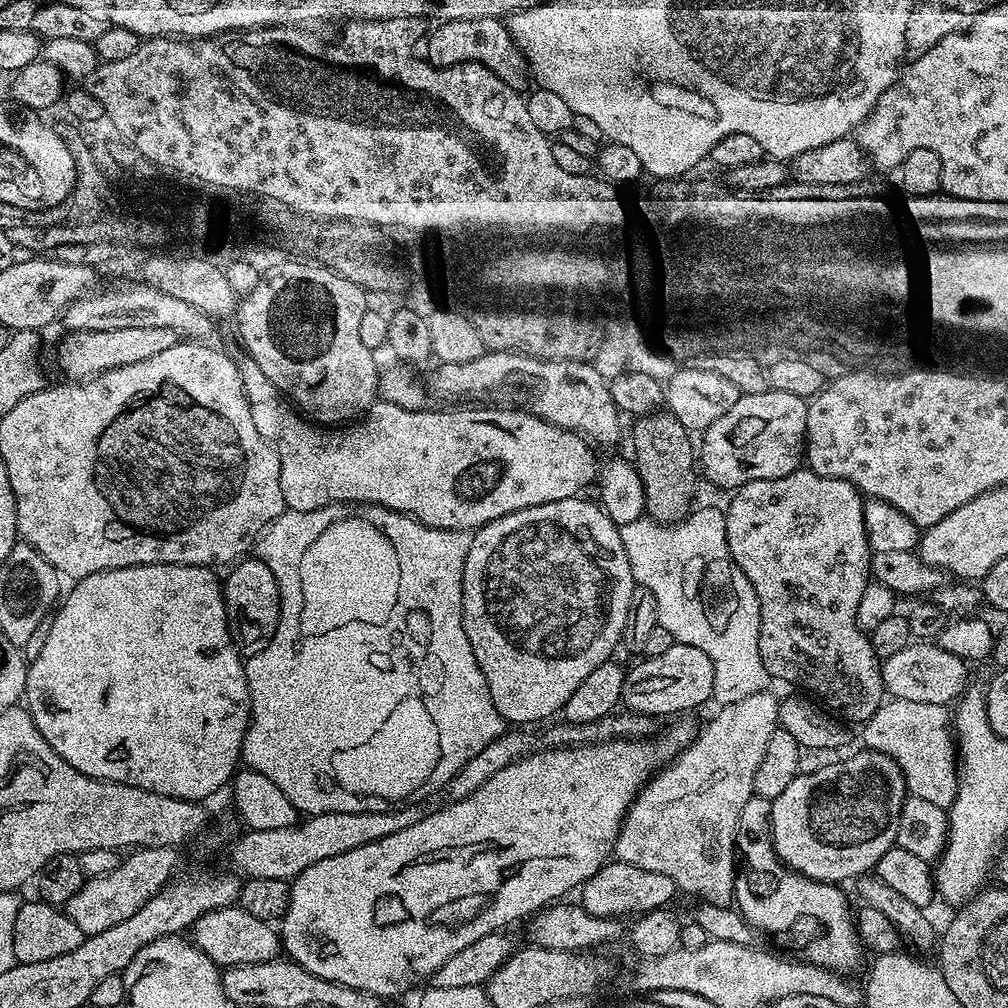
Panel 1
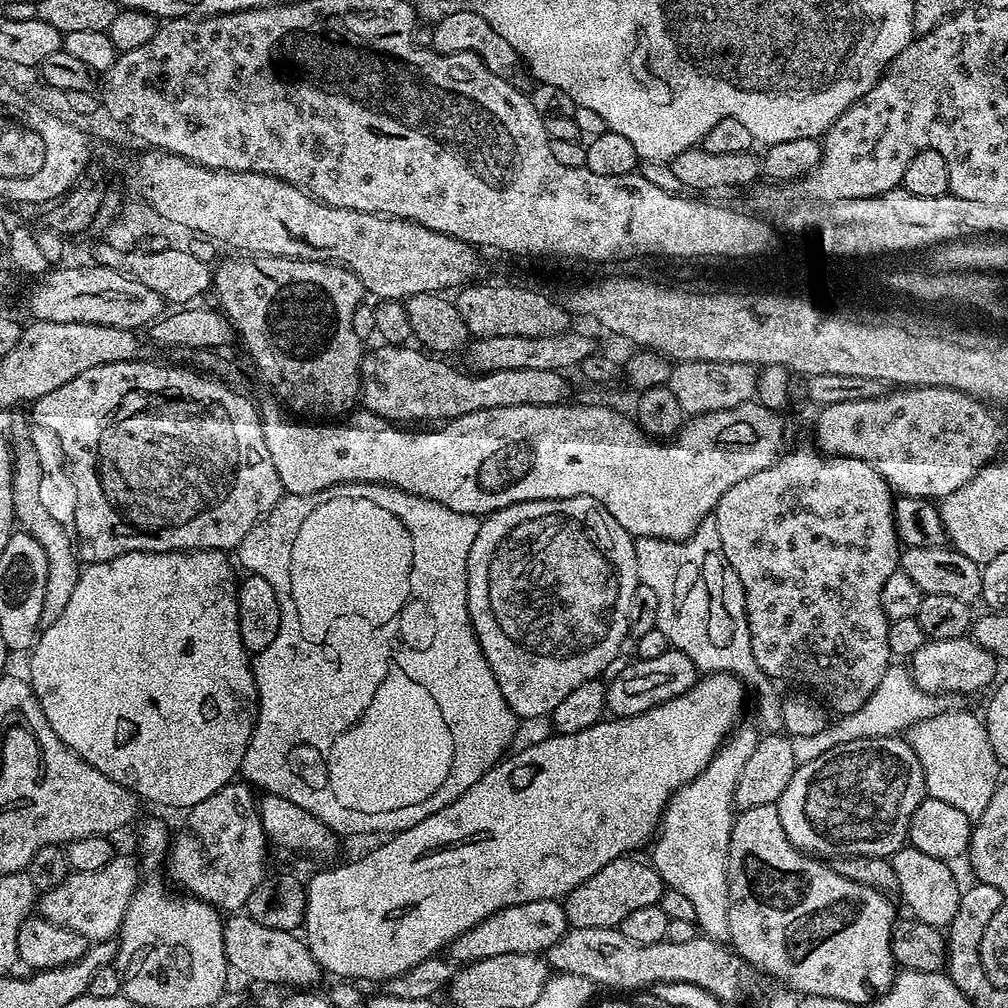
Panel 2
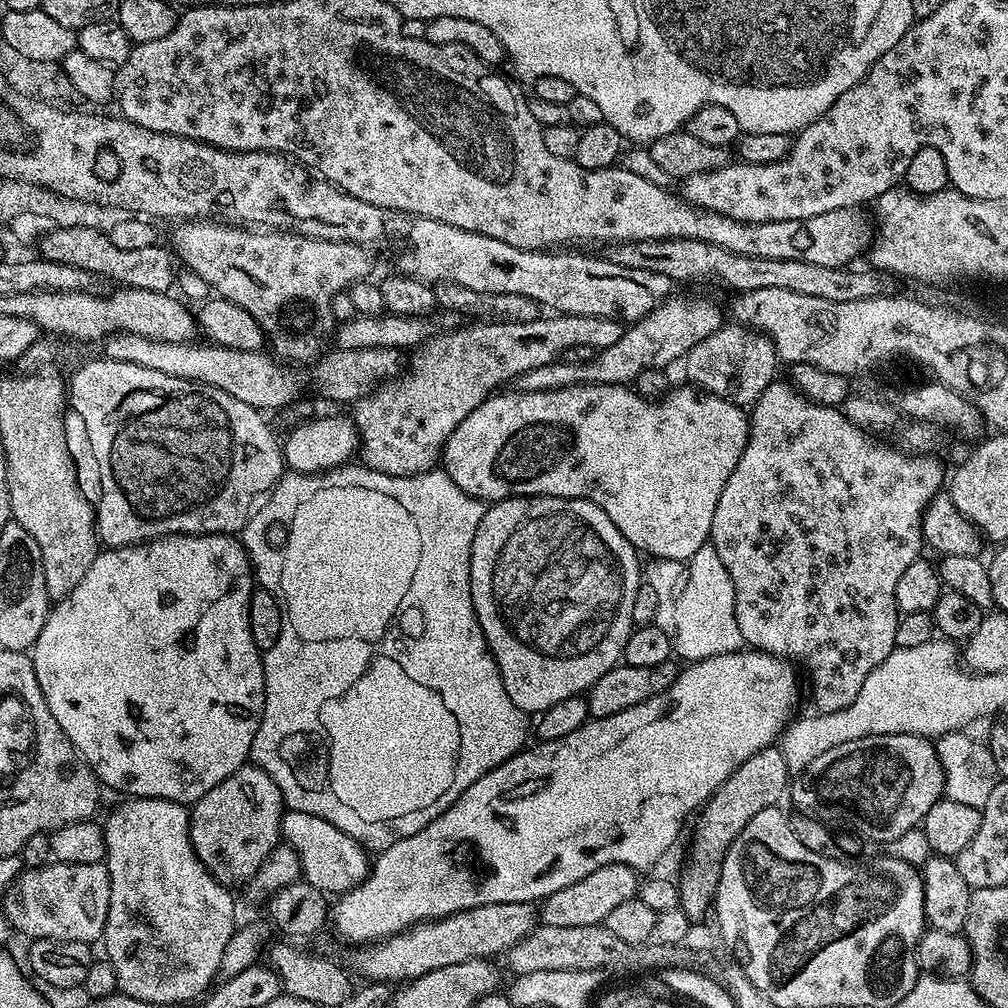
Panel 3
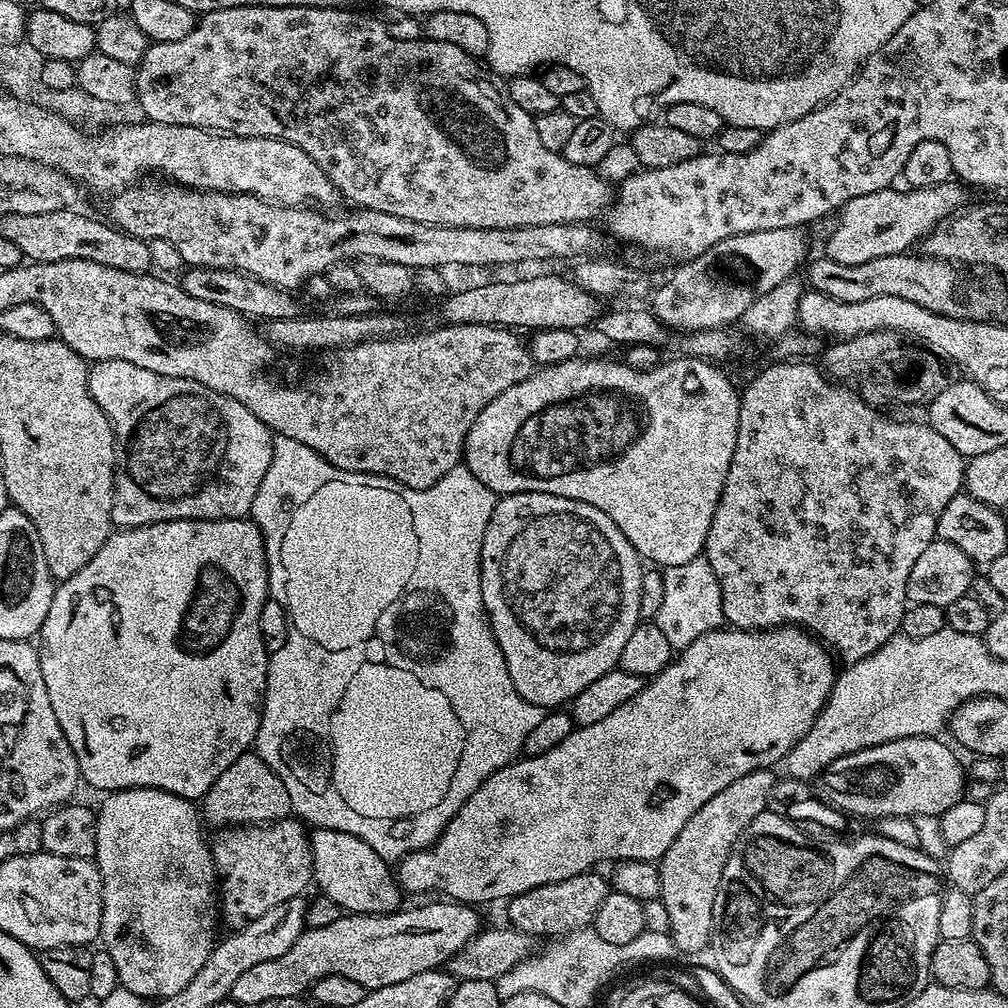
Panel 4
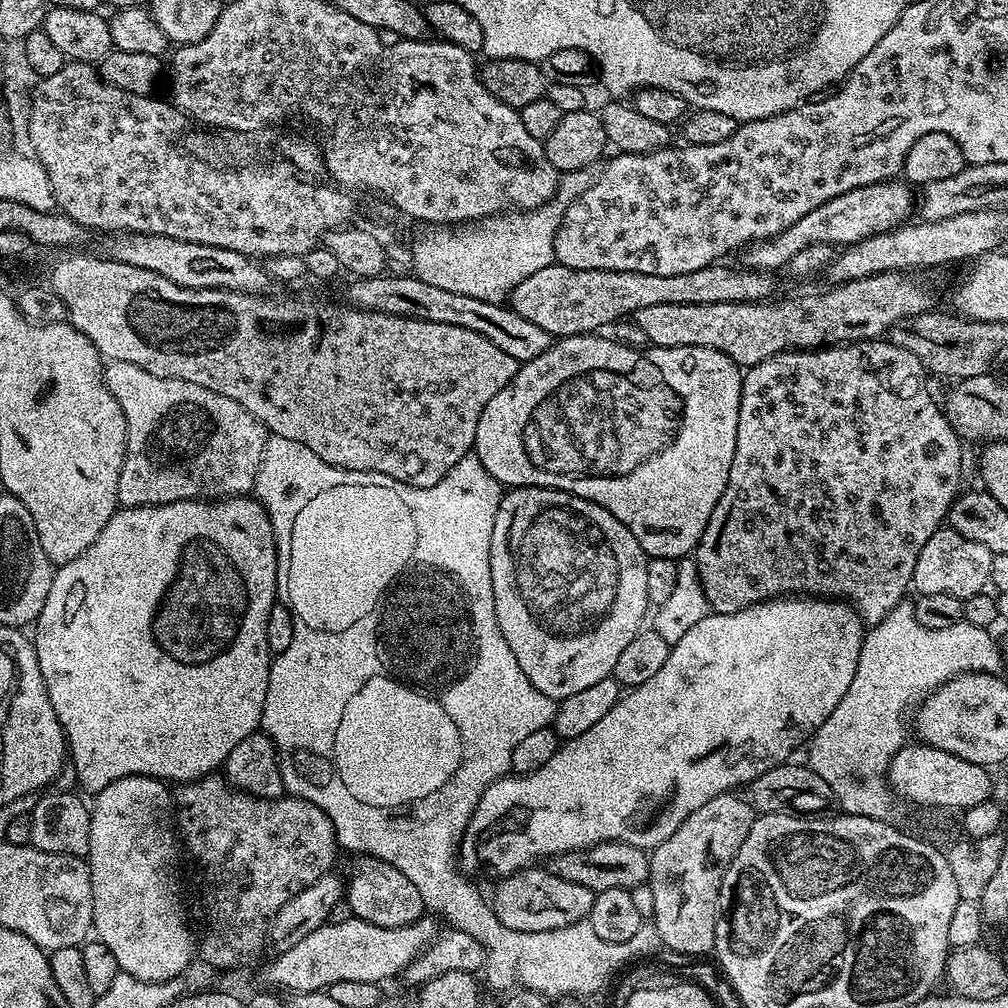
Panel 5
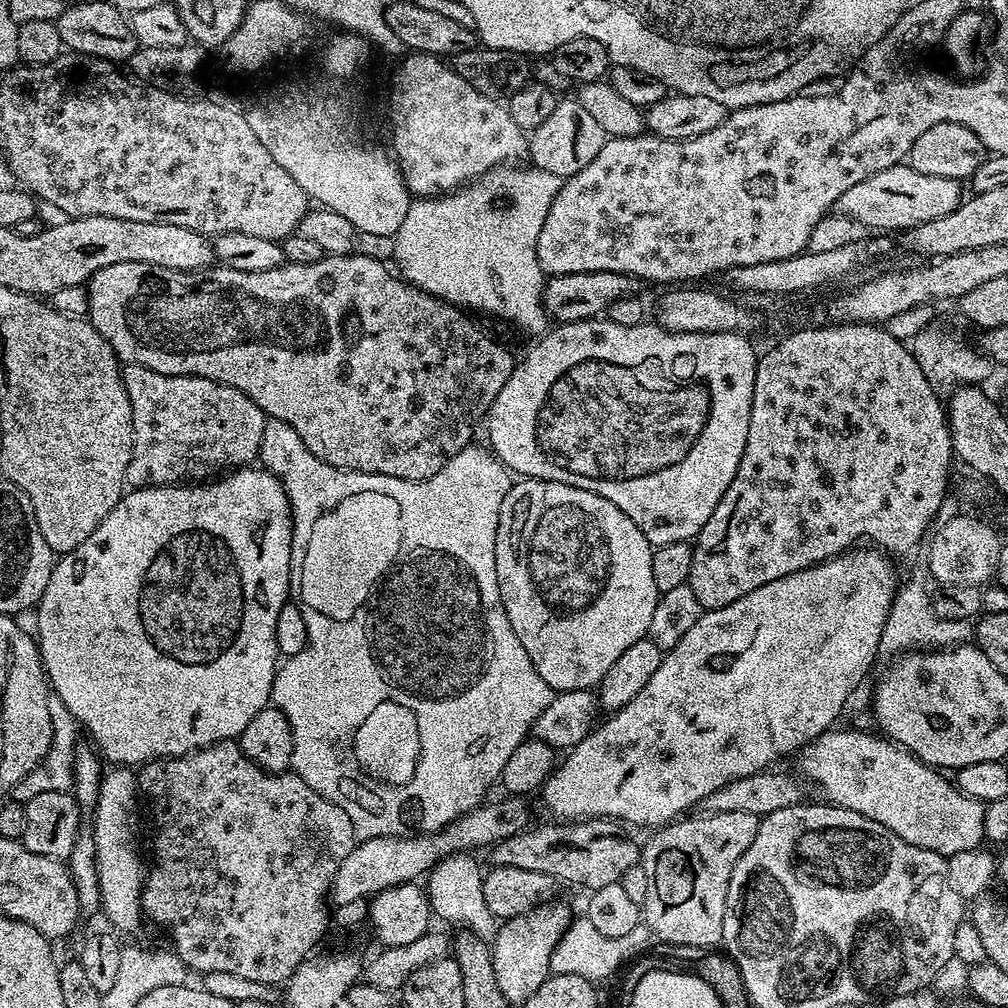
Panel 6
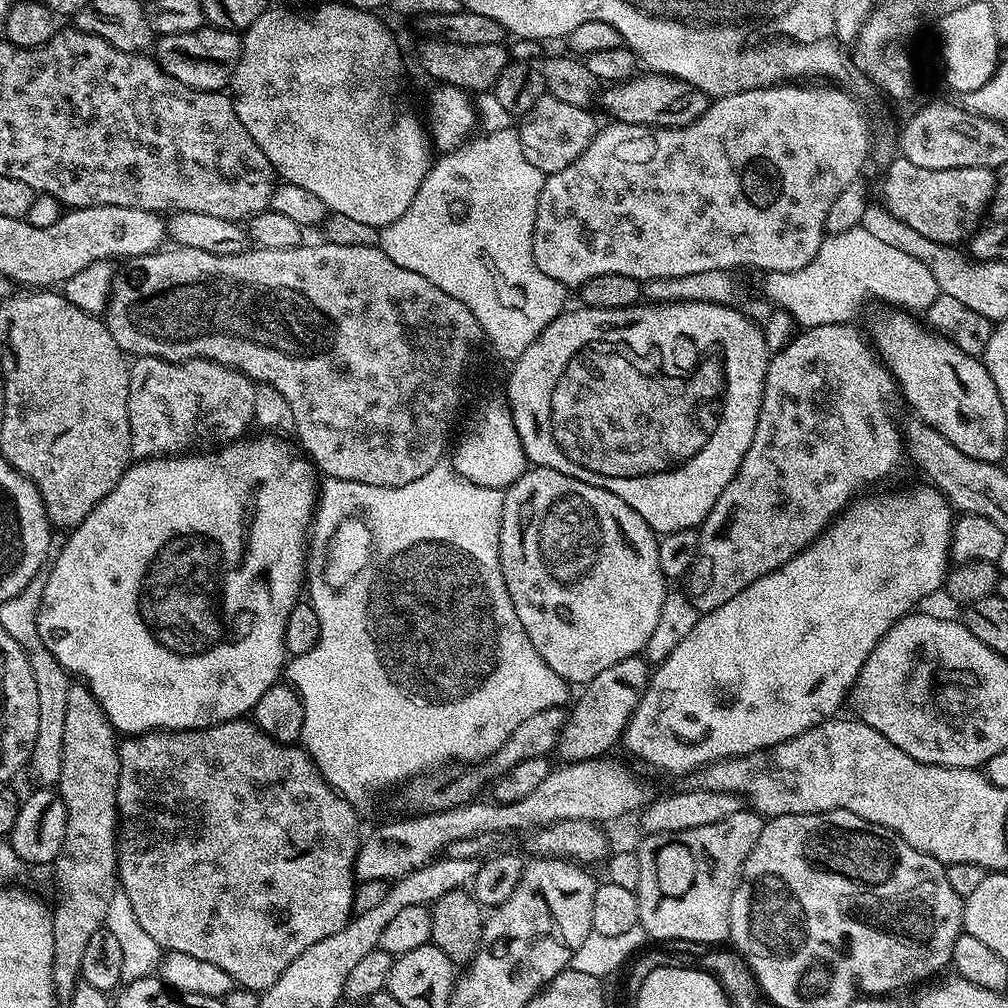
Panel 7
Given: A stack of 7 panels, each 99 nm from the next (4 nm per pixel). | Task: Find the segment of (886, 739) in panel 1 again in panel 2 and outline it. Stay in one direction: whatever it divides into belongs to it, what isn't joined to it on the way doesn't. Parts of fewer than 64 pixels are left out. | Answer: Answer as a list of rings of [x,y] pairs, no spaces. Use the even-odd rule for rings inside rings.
[[[942,710],[937,715],[912,724],[907,729],[904,738],[918,755],[919,762],[922,763],[925,793],[933,800],[947,802],[950,806],[957,807],[974,822],[981,817],[1000,781],[1000,774],[998,774],[1000,765],[994,758],[983,719],[977,713],[974,715],[970,712]]]

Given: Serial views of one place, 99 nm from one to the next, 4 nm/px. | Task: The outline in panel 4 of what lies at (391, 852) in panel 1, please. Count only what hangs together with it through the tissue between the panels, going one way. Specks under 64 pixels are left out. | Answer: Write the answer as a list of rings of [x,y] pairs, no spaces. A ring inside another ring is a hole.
[[[721,626],[715,632],[702,634],[702,638],[694,638],[694,642],[679,649],[672,663],[666,665],[658,675],[651,677],[641,692],[630,698],[630,702],[622,702],[618,710],[610,710],[610,714],[594,722],[594,726],[573,727],[572,733],[562,738],[562,742],[558,742],[554,750],[546,750],[546,754],[537,756],[517,758],[502,770],[490,774],[490,778],[486,778],[482,786],[478,786],[478,790],[474,790],[474,794],[470,794],[470,798],[462,802],[458,814],[450,818],[443,834],[436,839],[431,848],[412,852],[399,861],[400,869],[397,867],[394,875],[401,889],[405,893],[436,892],[432,894],[455,900],[458,904],[481,906],[480,904],[488,904],[491,900],[507,902],[526,890],[574,878],[600,866],[596,864],[602,863],[603,860],[659,861],[660,857],[666,854],[666,850],[670,850],[670,842],[678,838],[678,830],[682,830],[682,826],[686,826],[686,822],[690,822],[690,818],[694,818],[694,814],[702,810],[702,806],[706,806],[706,802],[710,802],[714,794],[726,790],[730,782],[754,770],[771,769],[772,764],[779,765],[789,750],[808,733],[836,684],[838,667],[836,668],[835,663],[837,664],[837,661],[833,653],[819,639],[814,638],[813,633],[799,626],[781,626],[763,630],[729,630]]]

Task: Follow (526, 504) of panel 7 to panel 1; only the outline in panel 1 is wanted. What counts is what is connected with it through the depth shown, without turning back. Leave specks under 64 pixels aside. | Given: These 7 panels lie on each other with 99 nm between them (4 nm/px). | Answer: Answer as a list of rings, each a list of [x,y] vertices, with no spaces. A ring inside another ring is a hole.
[[[579,495],[562,498],[558,502],[546,502],[538,506],[523,508],[517,512],[506,514],[497,520],[491,520],[481,528],[475,529],[470,546],[470,554],[466,554],[466,566],[462,574],[462,618],[466,638],[470,638],[470,650],[474,650],[474,658],[478,658],[478,666],[490,686],[490,698],[505,722],[512,726],[528,726],[539,720],[548,720],[563,709],[566,698],[578,690],[579,684],[587,676],[598,670],[598,666],[609,663],[613,659],[612,651],[622,644],[624,627],[626,626],[626,610],[630,610],[630,594],[634,587],[630,558],[626,558],[626,548],[622,546],[620,529],[608,516],[603,507],[595,499],[580,500]]]

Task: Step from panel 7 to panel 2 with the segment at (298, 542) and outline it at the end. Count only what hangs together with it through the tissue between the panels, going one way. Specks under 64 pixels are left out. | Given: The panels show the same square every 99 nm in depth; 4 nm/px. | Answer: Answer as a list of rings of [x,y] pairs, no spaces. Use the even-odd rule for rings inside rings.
[[[214,550],[131,552],[118,558],[110,558],[110,562],[89,564],[81,571],[78,586],[74,586],[74,595],[70,597],[70,603],[62,609],[58,622],[54,622],[54,626],[39,633],[27,657],[29,658],[27,679],[54,734],[58,734],[61,742],[78,753],[91,768],[106,774],[106,778],[118,782],[118,786],[130,790],[132,795],[141,801],[149,800],[150,803],[161,804],[164,808],[181,808],[181,810],[193,808],[195,804],[202,802],[202,798],[218,794],[222,786],[237,779],[242,758],[246,754],[246,746],[252,740],[256,713],[260,711],[260,699],[256,689],[254,664],[238,630],[237,569],[234,564],[232,569],[228,558],[230,558],[228,552]]]

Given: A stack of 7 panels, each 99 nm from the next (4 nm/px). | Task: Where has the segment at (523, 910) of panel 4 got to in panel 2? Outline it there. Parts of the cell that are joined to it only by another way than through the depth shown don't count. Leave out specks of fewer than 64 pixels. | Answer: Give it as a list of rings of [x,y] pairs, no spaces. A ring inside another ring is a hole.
[[[629,854],[614,858],[598,874],[586,878],[567,896],[563,897],[564,913],[573,928],[619,928],[622,918],[641,906],[659,904],[665,885],[647,859],[635,860]]]

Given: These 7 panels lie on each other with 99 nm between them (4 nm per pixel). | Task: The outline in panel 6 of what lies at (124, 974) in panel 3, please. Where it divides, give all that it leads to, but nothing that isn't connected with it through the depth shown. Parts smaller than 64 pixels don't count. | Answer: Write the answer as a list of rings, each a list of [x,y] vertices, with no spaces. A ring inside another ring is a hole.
[[[116,766],[111,770],[105,771],[103,773],[101,782],[100,782],[100,793],[98,794],[98,798],[96,799],[96,806],[94,809],[94,813],[92,815],[92,825],[91,834],[94,838],[94,850],[96,851],[96,865],[98,866],[98,882],[100,883],[100,903],[102,905],[103,915],[108,915],[108,920],[113,924],[111,927],[113,929],[116,928],[136,928],[140,924],[140,920],[142,921],[142,909],[140,906],[140,898],[144,890],[144,886],[146,883],[146,864],[140,861],[140,852],[136,849],[136,836],[132,833],[132,812],[128,809],[128,796],[137,795],[138,792],[138,776],[135,771],[131,767],[128,766]]]

